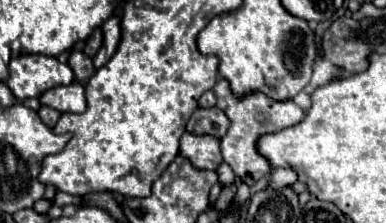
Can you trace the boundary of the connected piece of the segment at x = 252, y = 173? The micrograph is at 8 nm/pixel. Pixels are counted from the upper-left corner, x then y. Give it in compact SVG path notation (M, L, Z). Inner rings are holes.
M218 79L218 83L214 85L214 95L218 99L218 107L226 113L226 117L230 119L230 127L228 133L222 137L222 157L224 161L232 167L232 171L248 185L252 187L256 181L260 181L264 175L270 173L270 163L258 153L256 149L256 141L260 135L266 133L276 133L282 131L286 127L292 127L296 123L302 121L304 111L294 103L294 101L274 101L270 97L266 97L264 93L252 91L248 95L236 97L228 85L226 79Z

